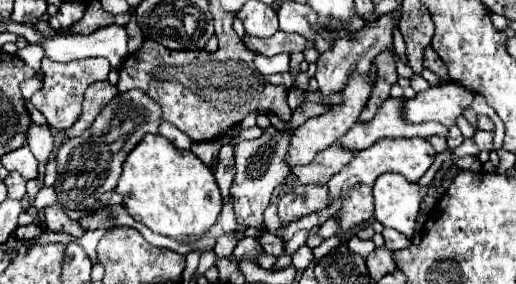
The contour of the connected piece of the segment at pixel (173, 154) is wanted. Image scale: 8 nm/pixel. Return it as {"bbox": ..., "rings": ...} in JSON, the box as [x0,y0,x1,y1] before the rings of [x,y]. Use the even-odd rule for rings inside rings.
{"bbox":[114,134,222,240],"rings":[[[146,134],[132,154],[128,154],[114,190],[122,194],[124,208],[136,222],[174,240],[204,234],[216,224],[222,210],[222,196],[214,172],[190,150],[180,150],[158,134]]]}

